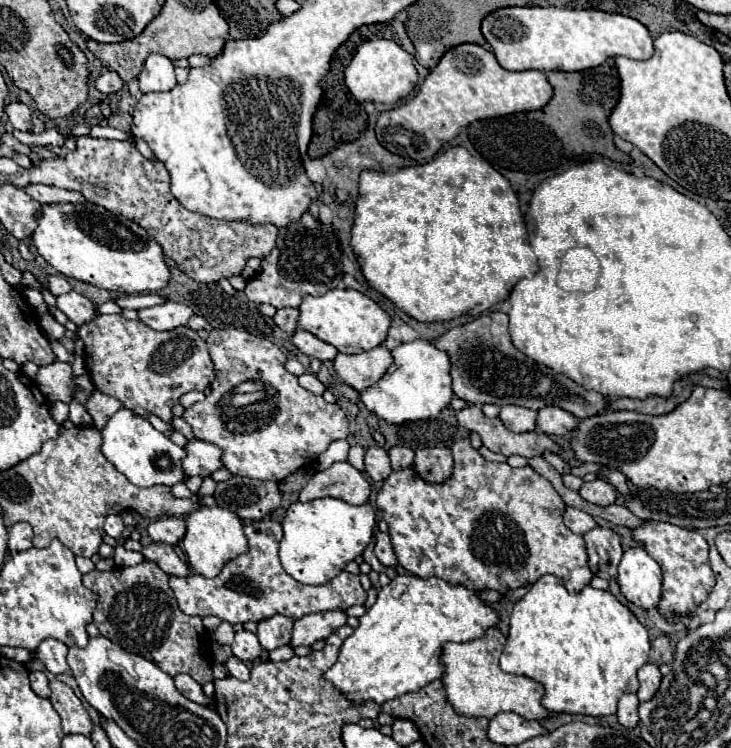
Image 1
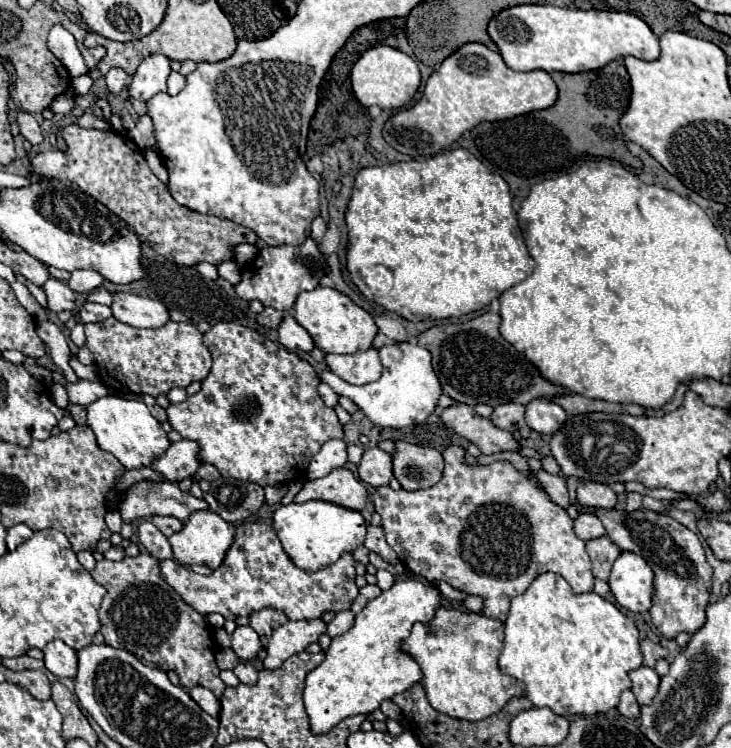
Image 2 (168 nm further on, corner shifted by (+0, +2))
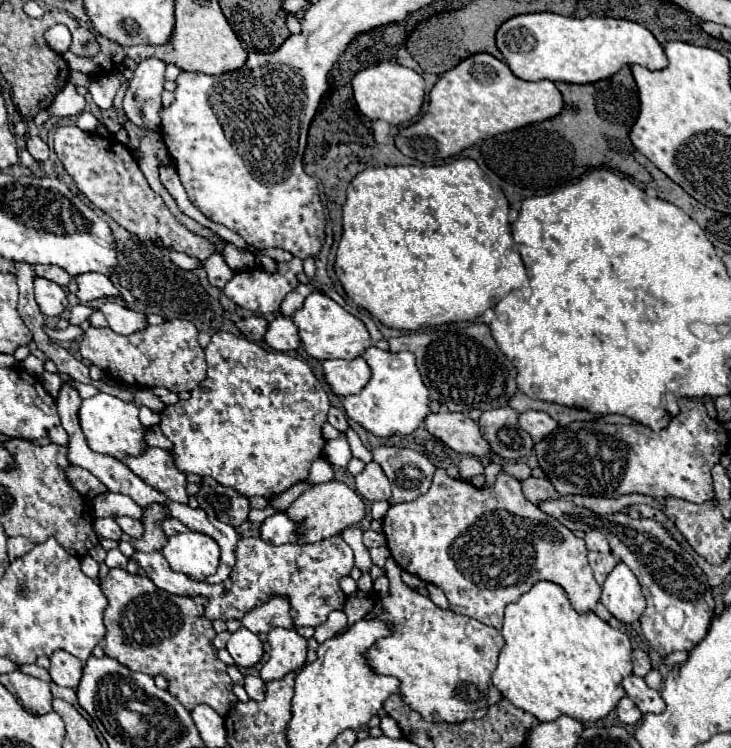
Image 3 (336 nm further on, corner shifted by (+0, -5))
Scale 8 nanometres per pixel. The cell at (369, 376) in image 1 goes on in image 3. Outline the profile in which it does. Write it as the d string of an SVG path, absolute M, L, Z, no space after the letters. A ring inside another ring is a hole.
M355 357L353 361L325 361L323 371L333 393L341 397L359 393L371 379L371 367L363 357Z

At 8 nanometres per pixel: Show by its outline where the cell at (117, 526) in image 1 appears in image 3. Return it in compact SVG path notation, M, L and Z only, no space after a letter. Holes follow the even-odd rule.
M95 519L93 527L99 537L107 537L107 539L121 539L121 533L123 533L115 519Z

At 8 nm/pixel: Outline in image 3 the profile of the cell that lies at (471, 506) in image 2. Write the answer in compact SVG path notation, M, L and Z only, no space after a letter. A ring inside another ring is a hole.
M439 467L439 469L435 471L431 489L429 489L425 495L421 495L419 499L415 499L415 501L411 501L411 503L395 503L395 505L389 507L387 515L383 517L383 533L385 533L387 547L389 547L391 555L393 555L393 559L397 561L397 565L399 565L403 571L407 571L407 573L411 573L411 575L417 575L417 577L423 579L425 583L437 585L437 587L447 595L449 605L451 605L451 609L453 609L455 613L473 617L473 619L481 621L483 625L495 627L497 631L499 631L501 625L503 625L505 607L507 607L509 603L515 603L525 591L531 589L531 585L533 585L535 581L541 581L541 579L553 581L553 583L561 585L561 587L565 589L565 593L567 593L571 605L573 605L575 611L579 611L579 613L583 613L583 611L595 611L595 605L599 603L599 597L601 597L601 587L595 583L593 571L591 571L591 567L589 567L589 563L587 563L587 549L585 549L583 539L577 537L575 533L571 533L571 531L569 531L565 525L561 525L557 519L553 519L551 515L543 513L539 507L535 507L533 503L529 503L529 501L525 499L523 491L521 491L521 483L519 483L515 477L511 477L509 473L505 473L505 471L501 471L501 473L497 475L495 485L477 489L477 487L473 487L471 483L467 483L467 481L463 481L463 479L453 479L453 477L449 477L447 471L445 471L443 467Z

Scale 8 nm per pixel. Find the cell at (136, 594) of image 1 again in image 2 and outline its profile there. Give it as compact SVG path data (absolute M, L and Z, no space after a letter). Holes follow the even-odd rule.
M143 552L137 558L125 556L119 562L101 560L91 576L107 588L107 596L99 608L105 644L135 654L143 664L157 666L165 672L177 672L181 680L179 686L185 690L205 686L217 698L223 694L225 684L221 682L215 664L213 634L207 618L185 604L183 598L161 578L159 562L151 554Z

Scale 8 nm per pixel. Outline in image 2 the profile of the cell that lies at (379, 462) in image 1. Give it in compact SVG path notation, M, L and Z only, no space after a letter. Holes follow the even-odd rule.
M377 446L367 448L365 454L363 454L361 464L357 466L357 474L359 474L359 480L365 482L365 484L371 484L375 488L387 486L389 480L393 478L391 456Z

